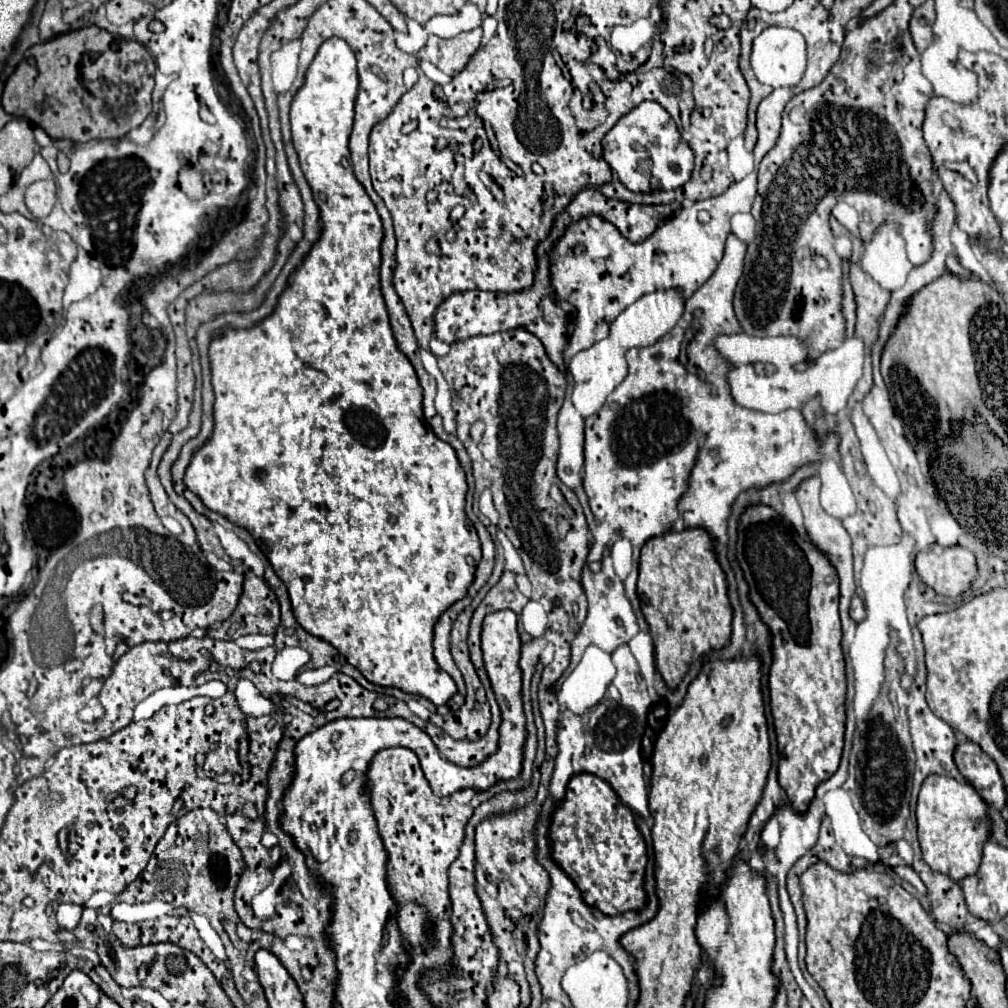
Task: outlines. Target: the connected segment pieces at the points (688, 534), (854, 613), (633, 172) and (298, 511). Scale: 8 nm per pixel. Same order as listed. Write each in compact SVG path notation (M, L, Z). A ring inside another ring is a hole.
M703 527L669 531L649 539L641 549L637 593L653 637L657 671L669 689L681 683L695 659L729 643L733 609L727 595L727 577L717 561L713 537Z
M855 595L852 598L850 605L850 616L856 623L860 623L866 617L866 610L863 600L858 595Z
M657 101L639 103L615 123L603 137L603 159L619 181L635 193L677 189L685 185L693 173L693 149L681 141L673 117Z
M337 37L327 39L319 47L305 75L305 83L297 91L293 105L291 105L293 145L299 153L301 169L313 189L315 203L319 205L319 211L321 211L321 223L323 223L321 239L309 251L303 265L291 275L289 287L283 291L283 295L279 297L277 309L267 319L263 319L253 329L245 329L245 331L227 329L223 337L213 339L209 347L209 359L211 359L213 389L215 389L215 429L213 429L213 437L209 439L209 443L201 451L195 453L185 473L185 485L211 511L217 511L223 517L227 517L231 523L237 523L239 527L247 529L255 537L255 541L261 543L261 551L271 561L277 577L287 585L293 613L305 631L331 643L341 655L345 655L345 659L353 667L357 667L363 673L367 681L381 685L381 687L397 687L405 693L425 697L435 705L445 705L457 693L457 685L435 663L433 627L437 619L455 601L467 595L469 583L473 583L477 563L481 561L481 543L479 543L475 527L465 515L463 503L465 503L465 493L467 493L467 481L457 461L455 449L449 443L437 439L433 431L429 431L431 427L423 419L423 405L421 405L423 389L417 381L413 365L399 351L391 325L389 325L385 301L381 295L381 283L379 283L383 223L381 223L379 213L375 213L375 205L369 199L365 187L361 187L361 183L353 175L351 157L349 157L349 135L353 129L353 115L355 115L353 107L355 107L357 87L359 87L359 75L357 75L357 59L355 59L353 49L343 39L337 39Z

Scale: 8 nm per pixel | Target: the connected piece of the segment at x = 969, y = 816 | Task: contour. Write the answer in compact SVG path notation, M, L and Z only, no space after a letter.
M929 775L919 791L917 823L923 859L933 871L947 875L953 881L961 881L977 873L983 845L991 837L991 819L989 805L981 799L973 785L945 775Z

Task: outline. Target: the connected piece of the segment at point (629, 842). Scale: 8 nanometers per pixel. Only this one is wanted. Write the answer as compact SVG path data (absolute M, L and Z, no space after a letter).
M575 775L567 785L567 795L559 803L553 821L551 821L551 845L553 859L567 871L567 875L575 881L587 905L597 907L605 915L619 915L625 911L637 911L647 905L645 885L645 867L647 867L647 845L637 829L633 811L621 803L619 795L597 775Z

